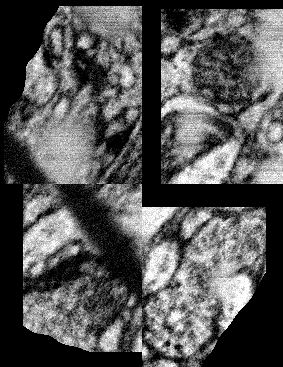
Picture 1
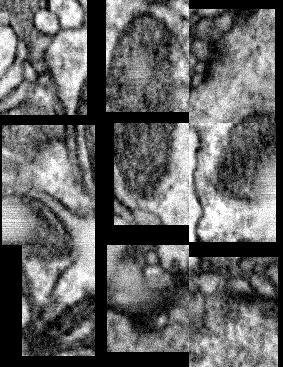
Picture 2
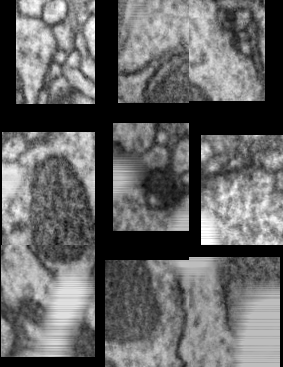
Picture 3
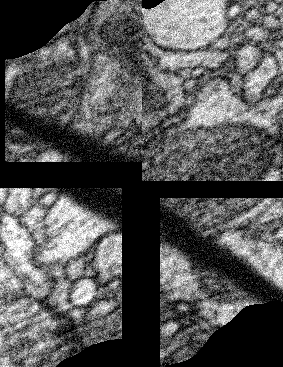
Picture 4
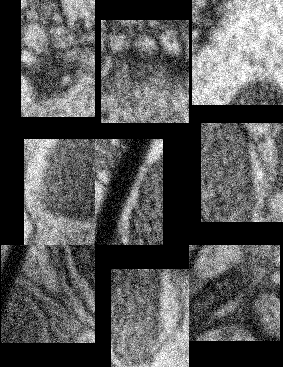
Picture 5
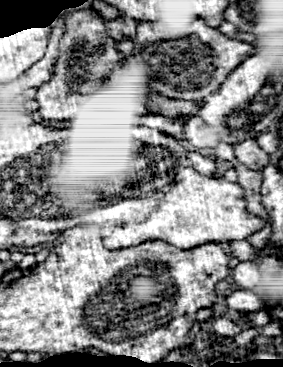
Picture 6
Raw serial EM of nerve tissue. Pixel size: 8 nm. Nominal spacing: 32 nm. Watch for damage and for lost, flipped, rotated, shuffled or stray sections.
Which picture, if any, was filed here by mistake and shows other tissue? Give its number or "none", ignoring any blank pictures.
1

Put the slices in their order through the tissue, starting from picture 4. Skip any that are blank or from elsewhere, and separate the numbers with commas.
4, 6, 5, 2, 3

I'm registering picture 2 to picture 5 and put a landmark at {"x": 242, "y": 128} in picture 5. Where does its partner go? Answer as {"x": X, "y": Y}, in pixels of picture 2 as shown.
{"x": 167, "y": 28}

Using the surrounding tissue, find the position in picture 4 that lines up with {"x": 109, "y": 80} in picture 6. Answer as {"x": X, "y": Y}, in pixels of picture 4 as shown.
{"x": 112, "y": 82}

